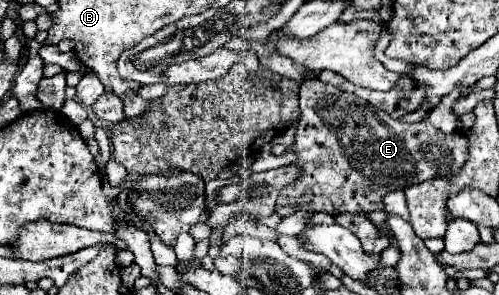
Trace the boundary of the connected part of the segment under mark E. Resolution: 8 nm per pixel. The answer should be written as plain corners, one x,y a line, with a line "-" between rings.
304,79
300,87
300,111
298,131
294,137
294,149
298,153
296,163
302,167
302,175
280,193
274,213
280,217
290,217
298,211
322,211
328,215
354,213
354,211
380,211
384,209
384,195
390,191
406,189
414,183
434,179
438,175
454,175
466,163
468,143
460,133
442,133
440,129
422,123
402,123
386,115
386,111
364,101
364,109
356,109
354,97
346,91
328,87
318,79

